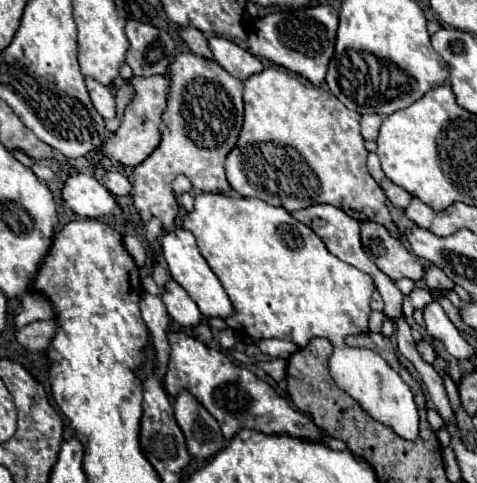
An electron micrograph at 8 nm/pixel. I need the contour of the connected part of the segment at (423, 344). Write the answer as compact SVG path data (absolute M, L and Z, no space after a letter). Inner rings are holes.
M424 339L418 341L418 343L416 343L416 351L422 355L422 359L424 359L426 363L432 365L432 363L436 361L436 351L434 351L434 347L432 347L428 341L424 341Z

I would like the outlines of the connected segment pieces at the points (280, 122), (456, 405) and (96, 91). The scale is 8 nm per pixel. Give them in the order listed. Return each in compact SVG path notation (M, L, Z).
M266 67L244 81L244 107L242 131L236 147L226 157L226 177L234 191L242 197L256 197L286 211L330 203L358 221L380 223L392 237L402 237L386 207L386 195L366 169L368 151L360 133L360 113L346 109L328 89L314 87L282 67Z
M446 375L444 377L444 385L446 385L446 395L448 395L448 399L450 399L450 403L452 403L452 411L454 411L454 415L458 415L458 411L460 411L460 397L458 397L458 387L456 387L456 383Z
M86 79L86 87L88 87L90 99L92 99L96 111L104 119L114 119L116 117L116 97L114 97L114 93L106 85L96 83L94 79Z

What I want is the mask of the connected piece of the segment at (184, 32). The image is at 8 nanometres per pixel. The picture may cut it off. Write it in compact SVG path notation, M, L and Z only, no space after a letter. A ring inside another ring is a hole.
M182 27L182 29L180 29L180 39L190 47L192 53L202 55L202 57L206 57L206 59L212 59L208 41L204 39L204 35L202 35L196 27Z

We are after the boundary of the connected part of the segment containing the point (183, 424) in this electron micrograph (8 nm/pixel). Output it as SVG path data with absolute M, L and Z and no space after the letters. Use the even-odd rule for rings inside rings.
M180 391L180 395L172 399L172 407L178 425L186 435L188 451L194 457L210 459L224 447L226 441L220 425L190 391Z

